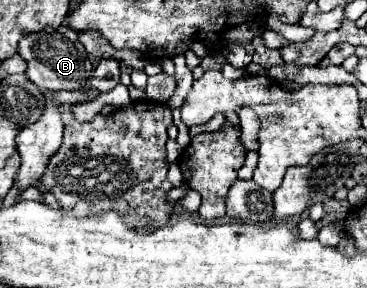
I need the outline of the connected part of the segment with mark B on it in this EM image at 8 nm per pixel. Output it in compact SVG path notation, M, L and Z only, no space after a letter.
M60 25L56 29L46 27L44 31L22 35L22 39L18 43L18 53L26 61L24 73L40 89L78 91L78 89L86 89L86 83L92 77L92 63L86 55L86 49L80 43L78 33L66 25Z

